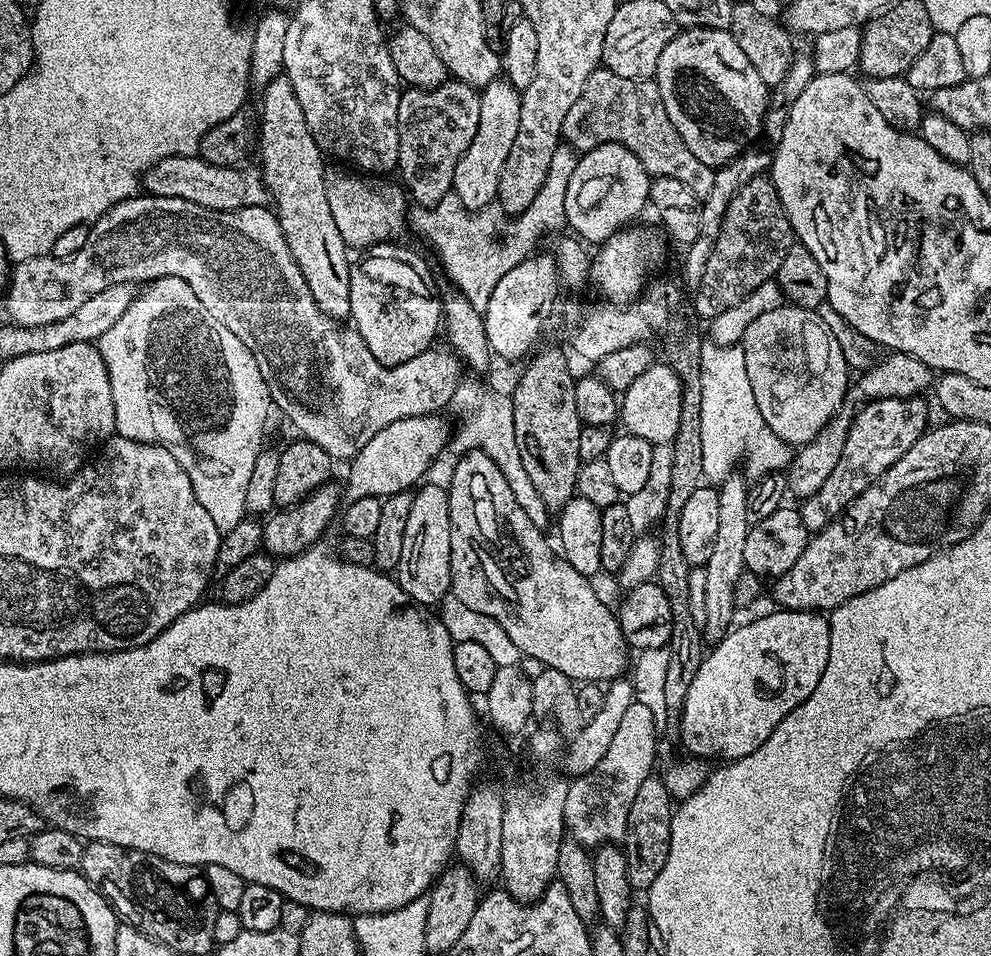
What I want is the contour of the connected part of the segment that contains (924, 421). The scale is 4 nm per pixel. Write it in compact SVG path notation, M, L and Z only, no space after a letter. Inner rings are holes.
M882 398L869 400L857 411L854 422L846 434L846 446L842 446L842 458L838 458L838 466L830 473L830 478L818 486L814 494L810 494L799 505L800 517L809 533L815 534L823 530L832 520L847 510L850 502L862 494L876 479L878 479L929 427L928 408L923 399L913 398Z

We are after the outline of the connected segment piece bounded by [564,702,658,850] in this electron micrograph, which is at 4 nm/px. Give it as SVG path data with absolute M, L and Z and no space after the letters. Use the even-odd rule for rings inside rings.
M635 702L631 704L598 766L584 776L575 777L568 785L564 826L571 839L589 850L623 841L634 794L638 794L638 786L642 786L655 769L652 767L656 764L656 733L658 727L650 710Z

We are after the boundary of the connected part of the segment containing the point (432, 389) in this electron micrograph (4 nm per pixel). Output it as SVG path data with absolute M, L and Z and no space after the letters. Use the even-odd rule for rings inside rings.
M132 194L117 200L120 201L89 227L86 246L82 246L78 254L65 260L49 254L15 261L8 278L8 297L4 300L11 323L46 326L50 322L62 322L62 318L74 314L82 302L94 298L98 290L118 286L118 282L139 285L140 280L151 282L164 276L182 278L208 313L218 318L218 322L252 352L273 405L277 409L280 407L281 414L300 431L297 433L303 439L314 442L314 446L322 446L325 454L336 462L351 461L362 446L366 446L378 430L386 430L390 422L431 416L455 401L456 390L462 383L462 361L451 351L429 350L405 364L387 365L378 362L364 344L348 344L340 329L343 327L318 310L314 294L310 294L310 286L306 286L306 278L302 278L302 270L298 270L298 262L294 262L294 254L290 254L290 246L286 246L282 226L271 207L250 206L219 212L182 198Z

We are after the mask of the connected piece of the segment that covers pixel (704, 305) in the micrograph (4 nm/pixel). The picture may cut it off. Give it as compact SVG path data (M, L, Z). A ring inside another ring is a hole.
M767 175L755 176L734 194L734 198L730 198L730 206L726 206L722 230L718 230L714 250L702 273L702 282L694 289L697 317L710 322L722 314L722 310L738 306L746 294L775 277L778 266L782 266L782 258L786 258L786 250L793 243L792 227L786 218L786 210L782 210L775 186Z

